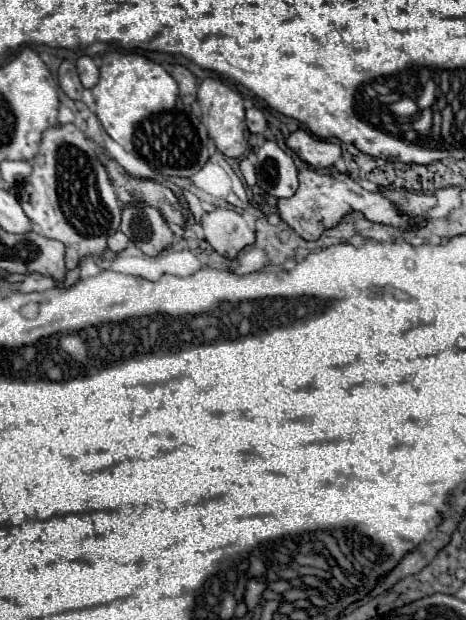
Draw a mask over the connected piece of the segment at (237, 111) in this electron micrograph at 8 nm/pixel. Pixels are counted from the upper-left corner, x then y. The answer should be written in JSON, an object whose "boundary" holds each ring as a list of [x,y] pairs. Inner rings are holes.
{"boundary":[[[204,79],[198,87],[197,99],[191,106],[191,113],[202,118],[210,137],[214,139],[220,153],[226,157],[242,157],[248,149],[248,127],[244,119],[244,99],[240,93],[224,85],[220,79]]]}

